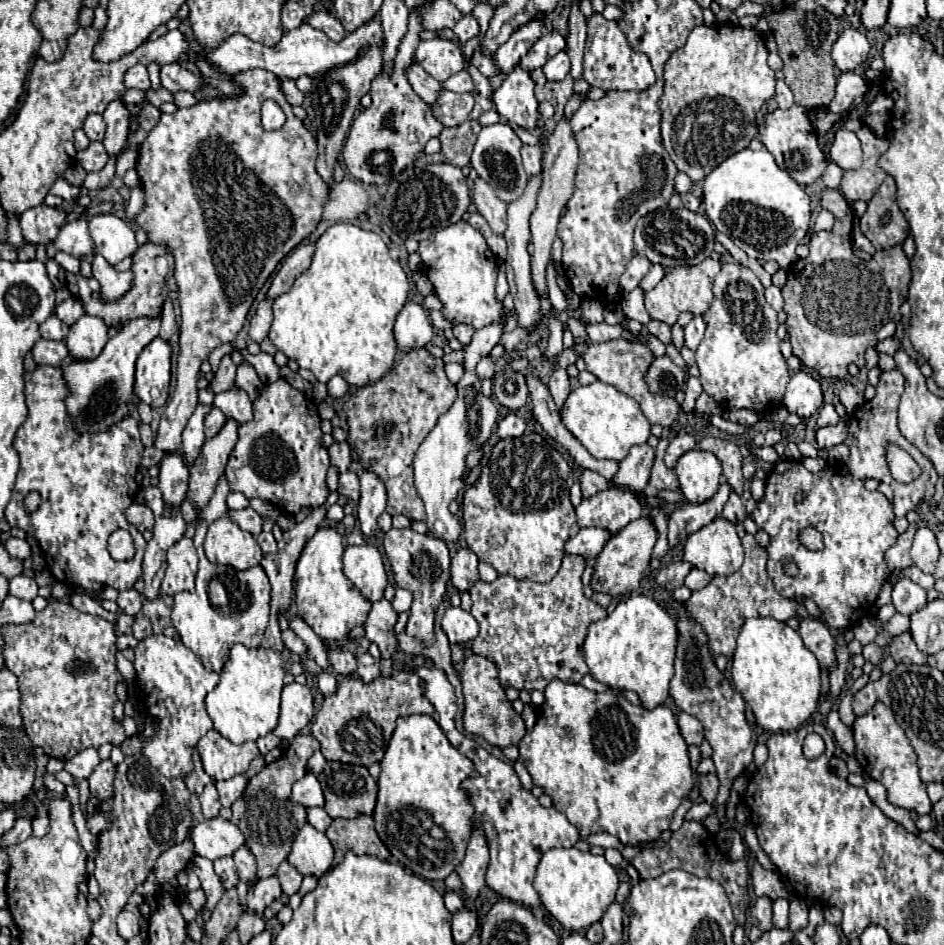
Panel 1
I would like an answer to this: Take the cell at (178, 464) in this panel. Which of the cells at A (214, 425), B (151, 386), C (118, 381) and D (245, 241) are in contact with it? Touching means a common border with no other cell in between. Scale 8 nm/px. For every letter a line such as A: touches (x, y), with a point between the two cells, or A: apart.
A: apart
B: apart
C: apart
D: touches (172, 453)

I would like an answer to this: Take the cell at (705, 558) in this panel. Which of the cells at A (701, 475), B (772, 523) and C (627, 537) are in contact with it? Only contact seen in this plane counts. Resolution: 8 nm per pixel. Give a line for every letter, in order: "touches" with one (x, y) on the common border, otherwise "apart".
A: apart
B: apart
C: apart

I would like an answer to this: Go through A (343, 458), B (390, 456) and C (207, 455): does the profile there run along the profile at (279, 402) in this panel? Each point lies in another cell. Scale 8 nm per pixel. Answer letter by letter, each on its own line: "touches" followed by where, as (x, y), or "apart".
A: touches (329, 456)
B: apart
C: touches (233, 448)

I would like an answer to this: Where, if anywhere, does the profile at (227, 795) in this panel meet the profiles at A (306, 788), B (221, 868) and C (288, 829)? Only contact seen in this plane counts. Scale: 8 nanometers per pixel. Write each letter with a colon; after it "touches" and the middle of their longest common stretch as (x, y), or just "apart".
A: apart
B: apart
C: touches (242, 793)

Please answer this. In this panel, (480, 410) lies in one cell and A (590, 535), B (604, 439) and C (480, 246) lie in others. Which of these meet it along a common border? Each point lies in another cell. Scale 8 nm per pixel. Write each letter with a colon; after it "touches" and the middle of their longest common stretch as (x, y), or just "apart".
A: apart
B: apart
C: touches (489, 325)

